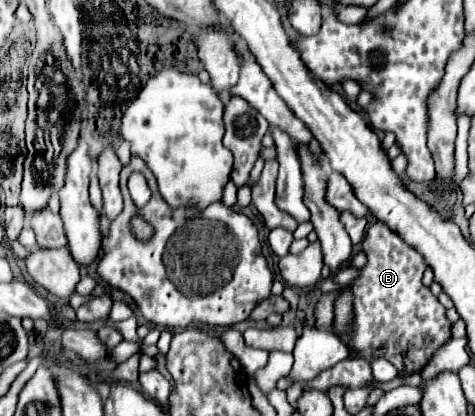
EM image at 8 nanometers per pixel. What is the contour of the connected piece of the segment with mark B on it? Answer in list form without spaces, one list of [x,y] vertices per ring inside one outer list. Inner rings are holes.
[[[377,222],[367,228],[367,236],[363,240],[363,252],[367,254],[369,262],[361,268],[361,276],[353,282],[353,294],[355,294],[355,328],[349,336],[343,336],[343,340],[351,346],[355,352],[355,358],[387,358],[393,362],[399,370],[399,376],[419,374],[431,356],[451,338],[451,322],[445,318],[445,308],[439,304],[437,296],[431,294],[427,286],[421,284],[423,272],[427,270],[427,264],[423,256],[409,244],[405,244],[399,234],[389,230],[383,222]]]

